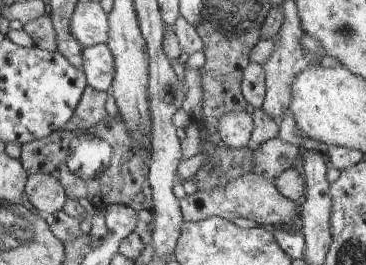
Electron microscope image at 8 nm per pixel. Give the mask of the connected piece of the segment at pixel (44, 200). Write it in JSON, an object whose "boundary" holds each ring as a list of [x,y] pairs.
{"boundary":[[[40,171],[27,177],[24,191],[29,202],[40,212],[63,211],[67,200],[59,178]]]}

